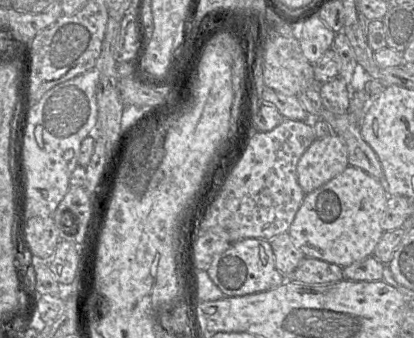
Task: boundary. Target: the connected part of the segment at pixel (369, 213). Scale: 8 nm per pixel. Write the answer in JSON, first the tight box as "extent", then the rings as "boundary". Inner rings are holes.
{"extent":[288,166,388,267],"boundary":[[[348,166],[341,174],[304,196],[288,234],[305,257],[347,267],[373,255],[384,234],[381,221],[388,197],[384,182],[360,168]]]}

